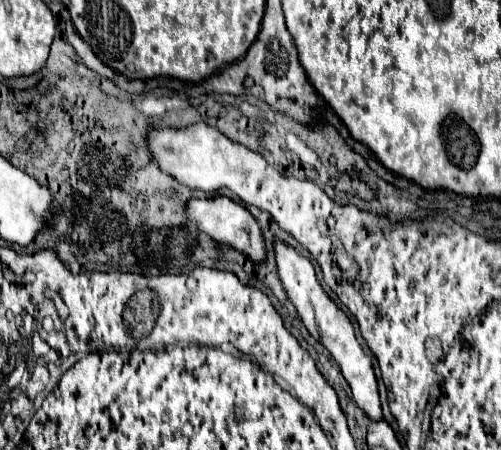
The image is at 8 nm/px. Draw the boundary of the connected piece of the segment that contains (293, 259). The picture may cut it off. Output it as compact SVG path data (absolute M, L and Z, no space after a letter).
M274 240L274 254L276 254L276 268L278 268L278 276L280 282L288 294L288 298L292 300L292 304L296 306L304 326L308 328L308 332L320 340L324 344L324 348L332 354L332 358L338 362L348 386L352 388L354 400L360 406L360 410L372 420L372 422L380 422L384 420L382 414L382 404L380 404L380 394L378 394L378 382L376 382L376 374L374 374L374 366L368 354L364 354L364 350L360 348L352 324L346 318L346 314L342 310L338 310L338 306L326 296L326 292L322 290L322 286L316 280L314 274L314 266L310 264L308 258L300 256L292 246L288 246L282 240Z

